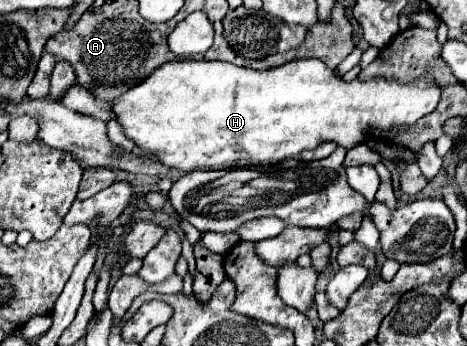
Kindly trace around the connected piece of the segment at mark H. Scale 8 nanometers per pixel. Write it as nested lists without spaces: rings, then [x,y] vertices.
[[[171,60],[155,68],[143,82],[109,102],[113,118],[123,128],[123,134],[133,140],[143,154],[157,162],[179,170],[181,174],[193,170],[221,170],[239,164],[267,166],[279,164],[303,150],[313,150],[331,140],[347,150],[361,144],[369,136],[369,128],[389,130],[393,126],[411,126],[419,118],[433,112],[439,102],[439,88],[431,76],[423,76],[417,84],[397,84],[395,80],[345,82],[335,70],[325,68],[321,60],[293,60],[277,68],[251,70],[229,62],[207,60]]]

